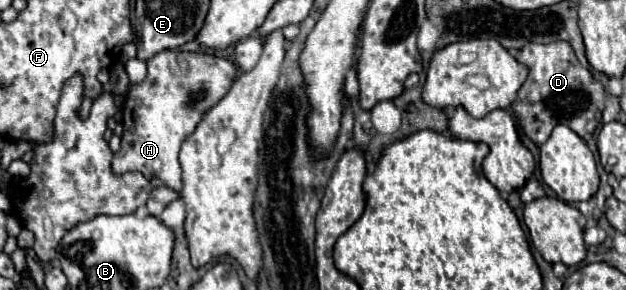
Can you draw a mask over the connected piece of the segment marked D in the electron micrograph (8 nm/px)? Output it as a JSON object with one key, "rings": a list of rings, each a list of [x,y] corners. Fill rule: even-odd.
{"rings":[[[554,41],[546,45],[530,43],[520,49],[518,61],[528,67],[530,75],[526,83],[520,87],[516,101],[512,103],[512,111],[530,141],[542,145],[548,141],[552,129],[556,125],[568,125],[580,137],[594,133],[602,119],[604,109],[604,87],[598,83],[588,69],[584,69],[572,47],[566,41]]]}

